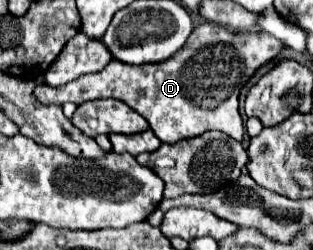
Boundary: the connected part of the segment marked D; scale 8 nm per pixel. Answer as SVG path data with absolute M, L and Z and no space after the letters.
M203 23L193 29L187 45L159 65L141 65L131 67L121 61L111 61L103 71L79 77L65 87L41 85L33 89L33 95L43 105L63 105L67 101L81 105L93 99L119 99L143 115L153 129L153 133L163 143L177 143L181 139L197 137L209 129L221 131L235 141L241 141L245 135L243 121L239 115L237 95L249 77L265 63L279 57L287 45L269 35L267 31L245 33L241 31L241 45L237 35L227 33L225 27Z

